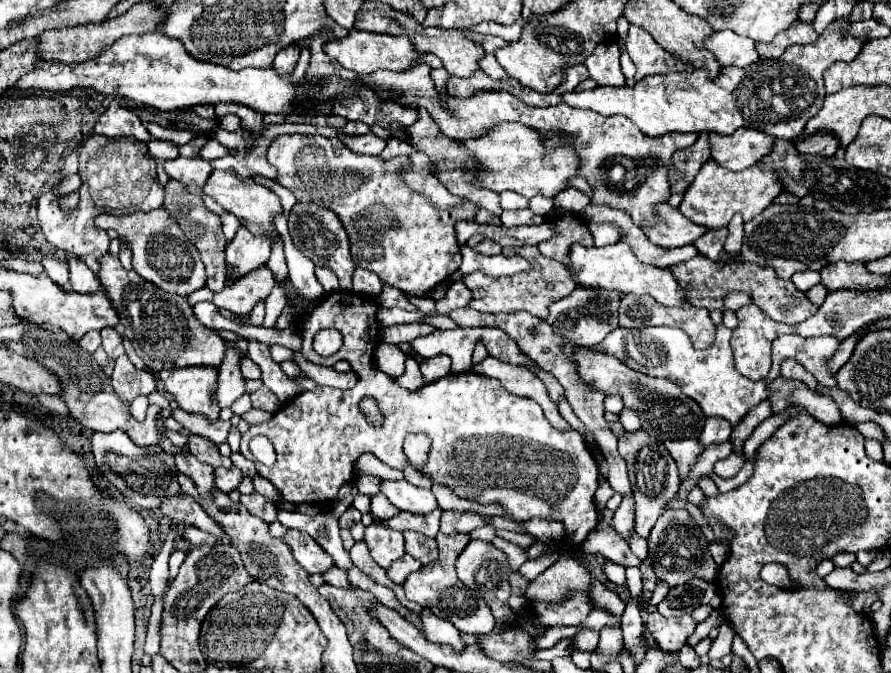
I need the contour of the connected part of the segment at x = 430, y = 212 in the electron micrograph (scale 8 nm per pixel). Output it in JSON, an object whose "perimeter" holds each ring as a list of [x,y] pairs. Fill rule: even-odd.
{"perimeter":[[[281,135],[269,147],[267,159],[279,171],[279,185],[293,191],[297,201],[317,203],[337,213],[349,235],[351,255],[355,265],[377,273],[383,283],[421,297],[459,269],[461,251],[455,237],[455,223],[473,221],[479,207],[467,201],[459,209],[435,209],[425,197],[407,189],[407,185],[399,177],[397,169],[405,165],[407,157],[395,157],[391,161],[383,161],[381,157],[367,157],[353,153],[337,137],[327,139],[321,135]]]}

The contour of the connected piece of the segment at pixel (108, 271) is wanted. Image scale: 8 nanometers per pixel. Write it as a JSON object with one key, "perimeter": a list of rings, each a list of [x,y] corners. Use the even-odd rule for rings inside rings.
{"perimeter":[[[107,253],[99,267],[99,281],[103,283],[109,299],[113,301],[115,311],[119,313],[119,325],[123,335],[133,343],[137,355],[147,363],[149,371],[157,373],[161,369],[201,365],[201,367],[219,367],[225,357],[225,343],[213,331],[201,325],[185,297],[167,295],[153,283],[141,279],[135,271],[125,271],[117,255]]]}

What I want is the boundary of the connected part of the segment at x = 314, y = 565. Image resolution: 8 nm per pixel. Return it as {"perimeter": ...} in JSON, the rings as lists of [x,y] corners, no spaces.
{"perimeter":[[[289,529],[283,541],[293,549],[295,561],[309,573],[323,573],[327,571],[327,567],[333,565],[331,557],[303,531]]]}

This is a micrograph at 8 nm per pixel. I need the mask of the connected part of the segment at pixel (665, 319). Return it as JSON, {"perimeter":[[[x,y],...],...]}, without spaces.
{"perimeter":[[[625,295],[623,303],[619,305],[619,327],[635,329],[649,325],[683,329],[691,337],[695,349],[707,349],[715,341],[717,331],[717,327],[709,317],[709,311],[693,307],[687,301],[681,307],[665,307],[657,301],[649,301],[647,309],[629,309]]]}

